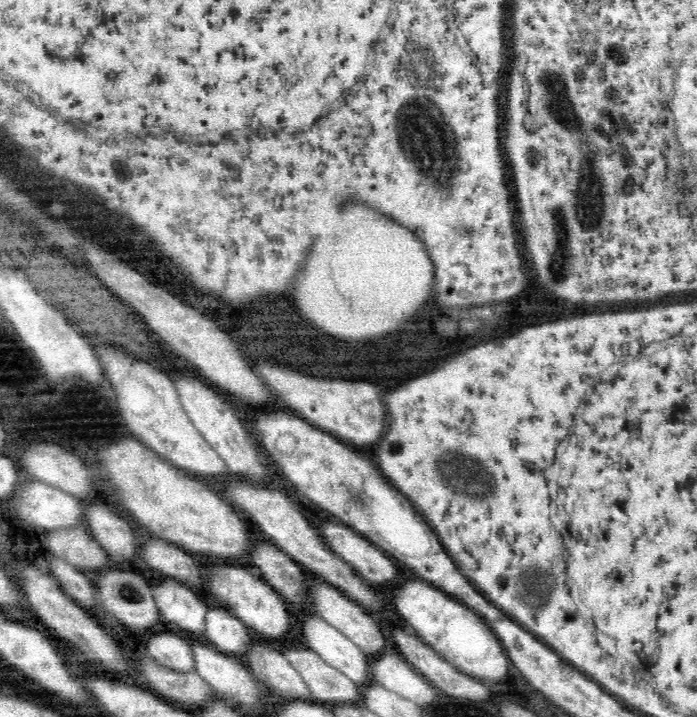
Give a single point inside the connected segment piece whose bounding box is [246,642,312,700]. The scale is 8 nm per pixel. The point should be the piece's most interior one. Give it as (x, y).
(271, 668)

